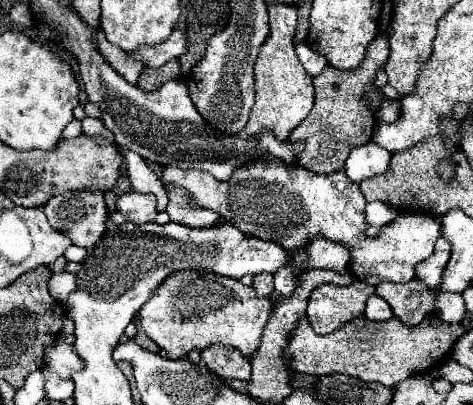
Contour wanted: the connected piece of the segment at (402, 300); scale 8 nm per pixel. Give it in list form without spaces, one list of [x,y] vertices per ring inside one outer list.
[[[415,280],[407,284],[397,282],[381,282],[377,286],[377,294],[385,298],[393,310],[393,314],[409,326],[421,324],[421,320],[433,308],[433,294]]]

